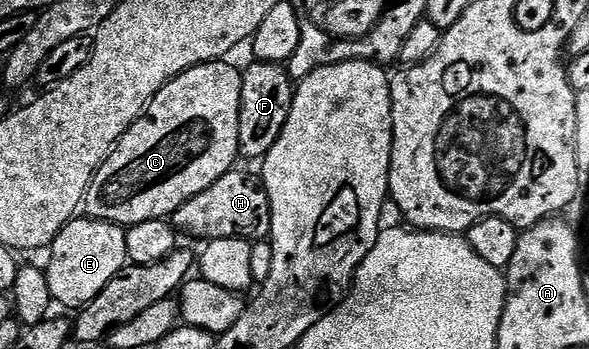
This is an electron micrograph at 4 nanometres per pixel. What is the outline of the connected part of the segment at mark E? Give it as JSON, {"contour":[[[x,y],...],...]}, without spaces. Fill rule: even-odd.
{"contour":[[[76,216],[68,222],[65,228],[56,236],[49,247],[51,263],[45,266],[47,283],[52,299],[63,306],[86,308],[128,265],[127,231],[122,226],[112,222],[102,222],[96,218]]]}

